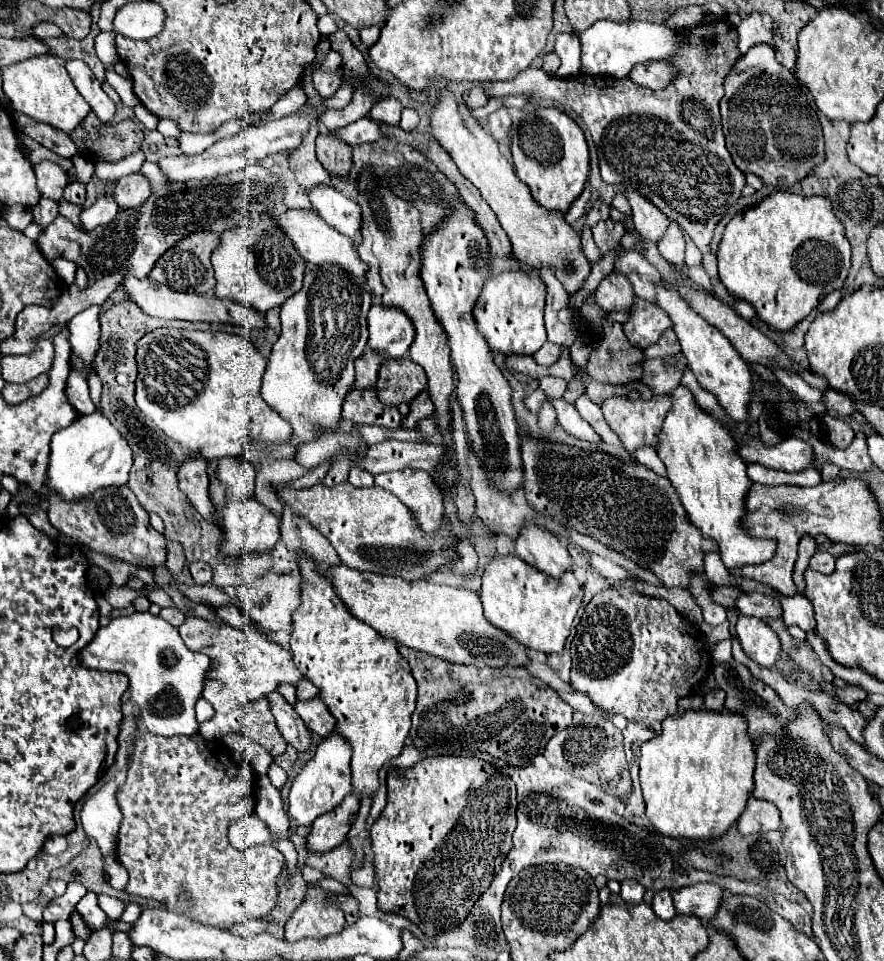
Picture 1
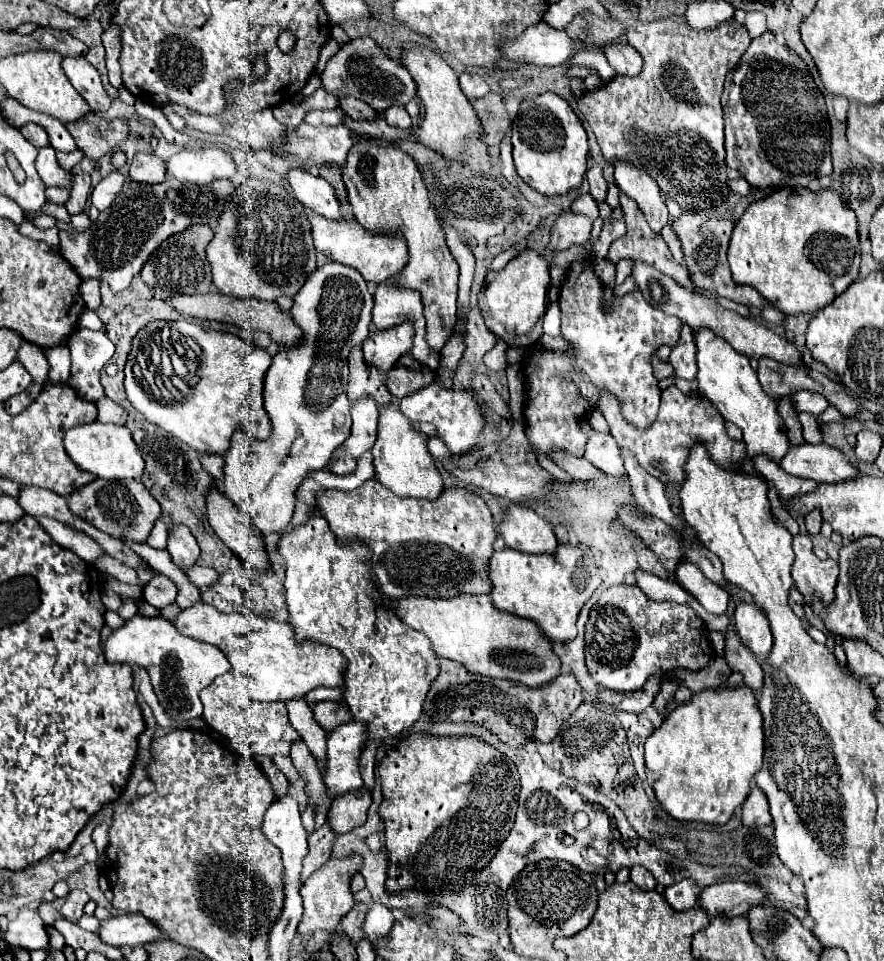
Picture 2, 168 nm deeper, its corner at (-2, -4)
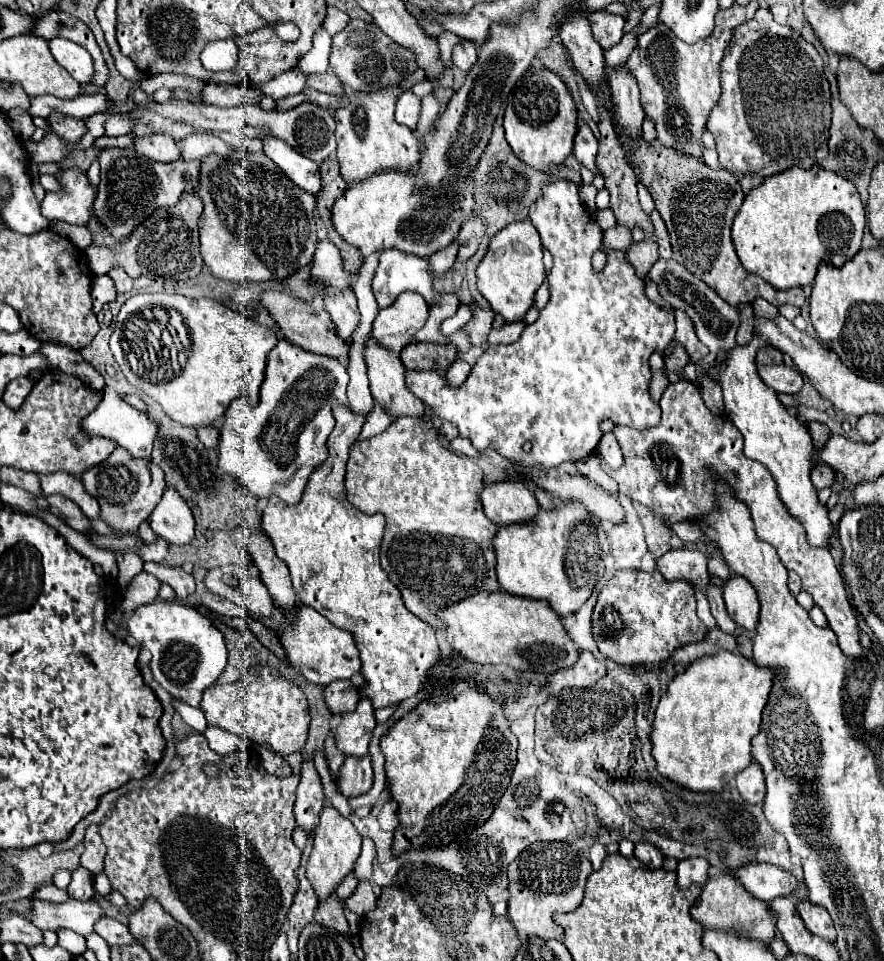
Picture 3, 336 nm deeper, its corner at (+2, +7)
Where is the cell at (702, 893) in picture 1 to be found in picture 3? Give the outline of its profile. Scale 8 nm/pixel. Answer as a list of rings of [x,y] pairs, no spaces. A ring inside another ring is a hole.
[[[752,862],[736,868],[732,874],[750,896],[764,902],[770,902],[778,896],[788,896],[796,888],[796,878],[788,870],[772,864]]]

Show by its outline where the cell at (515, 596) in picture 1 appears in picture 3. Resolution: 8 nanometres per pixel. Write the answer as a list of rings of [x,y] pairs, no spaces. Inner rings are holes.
[[[558,502],[552,510],[540,510],[530,524],[502,526],[492,544],[500,588],[514,596],[546,600],[558,616],[574,614],[588,600],[604,574],[602,556],[608,554],[606,530],[590,520],[584,506],[572,502]]]

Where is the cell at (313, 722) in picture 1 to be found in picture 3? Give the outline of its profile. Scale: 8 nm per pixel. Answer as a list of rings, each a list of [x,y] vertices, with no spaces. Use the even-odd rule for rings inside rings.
[[[336,680],[324,686],[324,702],[332,714],[344,714],[356,708],[360,696],[350,680]]]

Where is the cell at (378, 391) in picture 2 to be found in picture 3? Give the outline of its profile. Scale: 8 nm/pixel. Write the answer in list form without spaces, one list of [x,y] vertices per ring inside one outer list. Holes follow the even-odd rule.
[[[352,290],[348,292],[330,292],[324,298],[324,308],[332,316],[332,322],[336,324],[338,336],[346,340],[346,344],[352,344],[352,334],[360,324],[360,312],[356,308],[356,296]]]

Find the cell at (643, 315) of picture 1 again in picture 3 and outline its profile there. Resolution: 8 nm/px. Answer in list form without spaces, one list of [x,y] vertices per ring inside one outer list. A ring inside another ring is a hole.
[[[556,180],[552,184],[546,184],[542,188],[542,196],[530,206],[530,222],[534,224],[534,228],[538,230],[540,238],[542,238],[542,244],[544,248],[548,248],[554,256],[554,268],[552,272],[548,274],[548,284],[550,284],[550,302],[542,308],[540,312],[540,318],[534,322],[534,324],[528,324],[526,330],[522,332],[522,336],[514,342],[514,344],[508,344],[508,346],[490,346],[484,356],[472,366],[472,372],[468,374],[466,382],[462,386],[452,386],[448,384],[444,372],[440,370],[430,370],[430,372],[406,372],[406,388],[418,396],[426,408],[432,410],[434,416],[442,418],[442,420],[448,420],[452,422],[458,432],[460,432],[460,438],[468,438],[472,442],[472,446],[480,452],[484,452],[488,446],[492,446],[498,454],[502,454],[504,458],[508,460],[516,460],[524,466],[532,466],[532,464],[538,464],[540,468],[554,468],[562,462],[576,462],[576,460],[582,460],[582,458],[588,458],[598,440],[600,440],[600,424],[602,420],[612,420],[614,424],[624,424],[624,426],[630,426],[630,428],[650,428],[650,426],[656,426],[658,420],[660,420],[660,406],[658,402],[650,396],[650,382],[652,382],[652,372],[650,372],[650,366],[648,366],[648,358],[654,350],[666,350],[666,346],[674,340],[674,310],[666,310],[658,304],[654,304],[648,296],[646,296],[646,284],[642,278],[638,278],[634,274],[634,268],[624,260],[626,252],[618,252],[618,250],[612,250],[608,252],[608,264],[602,272],[596,272],[590,264],[592,260],[592,254],[596,250],[602,248],[602,230],[598,230],[598,226],[594,224],[594,218],[590,216],[590,212],[586,212],[586,208],[582,206],[580,198],[578,198],[578,186],[572,184],[572,182],[566,182],[566,180]],[[524,442],[532,442],[532,452],[524,452],[522,446]]]

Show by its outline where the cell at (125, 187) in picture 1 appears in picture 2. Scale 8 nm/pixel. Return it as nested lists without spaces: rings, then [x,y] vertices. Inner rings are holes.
[[[140,151],[130,165],[130,179],[138,183],[162,183],[166,179],[166,161],[152,151]]]

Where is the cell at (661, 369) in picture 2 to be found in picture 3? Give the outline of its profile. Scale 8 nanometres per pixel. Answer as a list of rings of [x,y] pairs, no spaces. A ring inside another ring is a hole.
[[[676,342],[674,348],[672,348],[672,354],[664,358],[666,370],[670,370],[670,372],[674,372],[674,370],[678,370],[678,368],[684,368],[688,362],[690,362],[690,358],[688,358],[686,350],[684,350],[678,342]]]

